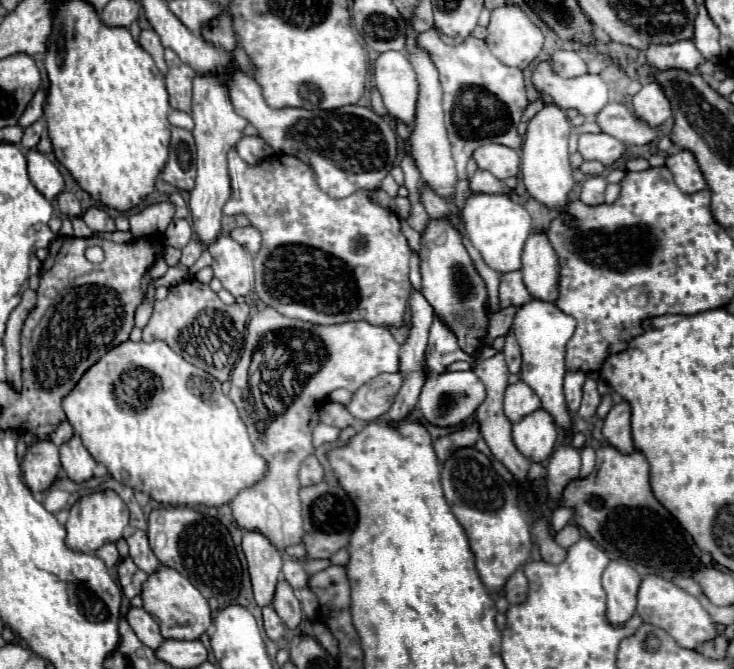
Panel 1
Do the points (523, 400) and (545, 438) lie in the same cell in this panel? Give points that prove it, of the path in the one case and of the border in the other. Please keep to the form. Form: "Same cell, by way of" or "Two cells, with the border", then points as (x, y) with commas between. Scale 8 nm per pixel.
Two cells, with the border (513, 425), (515, 423), (518, 423), (522, 418), (528, 416), (528, 414), (532, 414), (532, 412), (539, 410), (541, 407)

